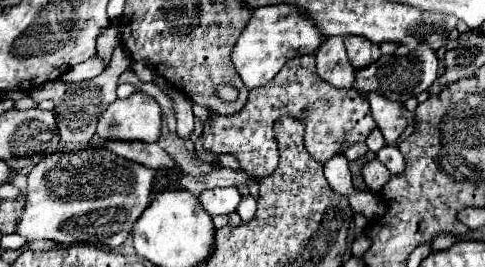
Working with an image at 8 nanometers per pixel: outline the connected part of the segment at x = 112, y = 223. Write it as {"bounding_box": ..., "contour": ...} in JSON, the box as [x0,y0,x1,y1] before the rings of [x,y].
{"bounding_box":[17,144,155,248],"contour":[[[77,144],[77,148],[69,152],[55,152],[41,162],[37,162],[27,174],[29,182],[29,198],[23,210],[23,218],[17,226],[17,232],[27,240],[53,240],[59,244],[103,244],[109,248],[119,248],[133,230],[133,224],[141,216],[141,212],[149,206],[151,186],[155,180],[155,170],[119,158],[103,144]]]}

